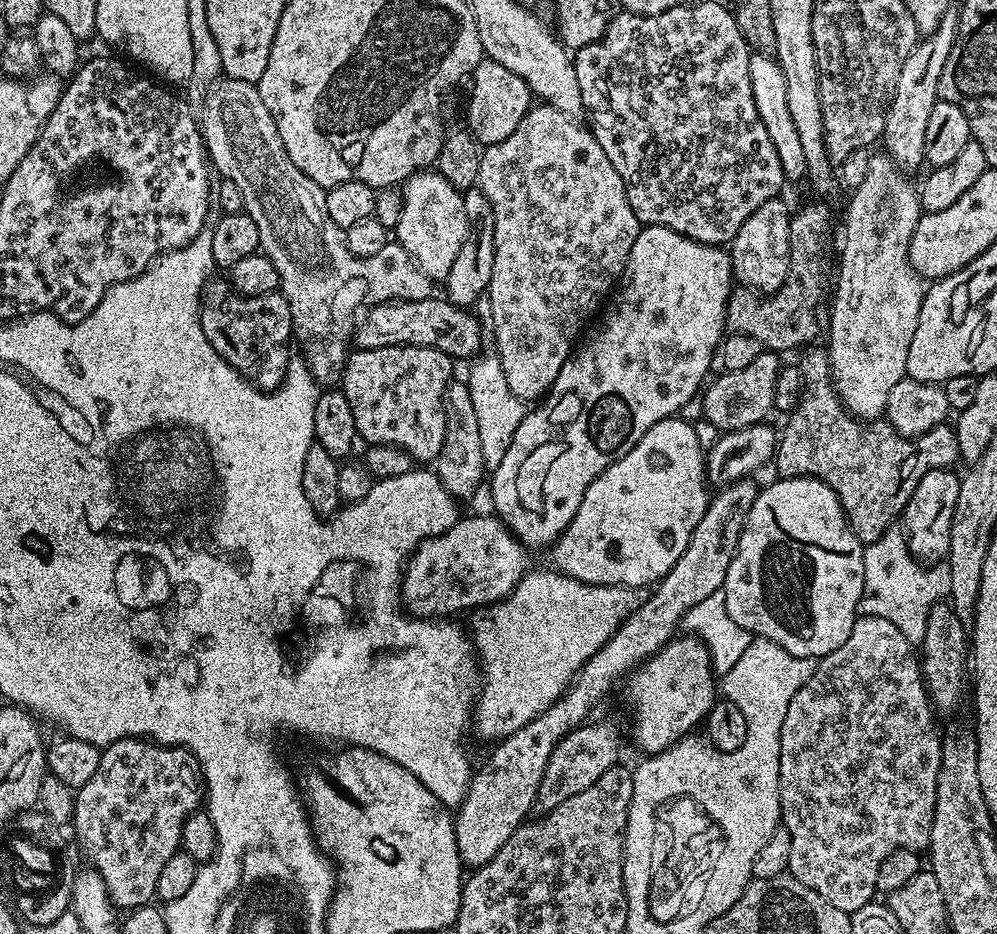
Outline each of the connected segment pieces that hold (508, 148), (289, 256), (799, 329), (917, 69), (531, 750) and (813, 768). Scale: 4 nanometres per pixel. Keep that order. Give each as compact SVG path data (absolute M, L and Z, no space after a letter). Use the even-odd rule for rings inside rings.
M541 103L539 106L528 109L522 122L518 122L514 134L510 134L510 138L502 138L502 142L489 144L482 151L482 166L478 170L478 178L480 179L478 187L480 193L487 198L494 210L494 270L490 270L490 282L486 293L492 311L490 317L492 332L496 335L494 351L500 358L502 374L506 374L507 391L513 397L516 395L520 400L536 402L547 396L554 386L562 366L577 347L586 325L601 311L602 305L609 299L610 293L619 285L620 276L624 272L626 262L630 258L630 250L634 246L634 238L638 238L642 227L634 210L630 210L630 202L626 198L622 178L618 178L618 170L614 170L610 158L606 158L606 150L602 150L602 146L598 146L592 131L587 127L583 128L579 124L580 122L579 119L562 114L562 110Z
M221 78L207 89L205 96L208 97L204 100L204 113L199 113L198 123L211 167L215 171L217 168L223 179L234 182L234 186L242 190L244 211L254 218L254 226L258 226L261 249L278 270L278 291L290 306L292 335L297 345L304 344L302 359L308 365L310 374L317 385L339 385L344 361L350 355L349 341L353 339L362 312L360 304L371 306L386 304L390 300L427 300L433 295L434 282L399 242L386 243L378 254L370 257L358 257L350 251L345 229L338 227L334 218L326 214L325 189L290 162L290 154L286 154L286 146L282 146L282 138L278 134L276 117L266 110L266 102L262 102L257 85Z
M816 204L805 212L795 213L792 216L792 268L788 271L786 282L771 295L757 294L741 286L733 287L724 319L727 331L750 334L750 338L758 338L767 351L777 354L795 353L811 345L819 332L821 335L822 321L826 316L824 268L820 265L820 259L824 256L824 235L827 232L826 205Z
M955 11L945 12L938 30L927 33L910 50L906 62L902 62L902 74L898 74L898 86L894 86L894 98L888 107L882 144L885 144L887 155L905 172L915 173L916 167L924 164L924 147L926 146L926 125L930 110L934 110L940 99L938 82L942 78L942 69L946 67L946 58L950 58L952 44L956 40L956 27L960 21Z
M752 478L735 480L733 484L723 485L717 491L720 493L709 499L706 514L702 514L702 522L694 526L694 534L690 534L682 558L678 558L660 583L651 589L644 604L638 606L638 610L634 610L634 614L630 614L615 634L580 667L580 673L559 700L522 726L522 730L499 741L488 761L473 771L464 801L454 812L461 864L472 870L481 868L510 842L510 834L529 819L528 811L533 811L538 785L542 774L546 774L546 762L550 762L550 754L554 754L558 742L591 717L588 715L592 707L611 690L620 675L621 679L662 650L677 635L685 614L698 606L702 598L710 598L714 590L724 587L726 570L730 570L750 506L756 501L758 484L754 481Z
M857 615L850 630L850 638L830 654L819 657L814 674L790 698L790 707L786 709L786 718L782 722L780 739L780 818L782 827L790 834L790 862L787 875L798 878L802 886L822 894L830 906L849 914L862 906L873 903L877 895L876 883L878 870L882 862L894 850L905 848L911 852L923 853L928 848L930 834L934 826L934 806L938 798L938 766L940 765L940 746L942 732L936 729L937 717L928 699L928 689L924 687L922 660L917 649L886 618Z

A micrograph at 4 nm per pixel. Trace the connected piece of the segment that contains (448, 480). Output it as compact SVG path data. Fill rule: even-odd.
M453 381L444 396L444 409L446 410L446 437L442 450L434 461L434 471L442 482L444 488L457 501L464 502L475 496L482 480L486 478L485 460L480 452L480 439L478 438L478 416L473 414L473 403L467 383Z

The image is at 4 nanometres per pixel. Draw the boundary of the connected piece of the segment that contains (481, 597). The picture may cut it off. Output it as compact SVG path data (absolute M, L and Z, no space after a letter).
M489 514L457 519L450 530L430 535L421 541L408 557L398 585L403 607L411 615L421 618L448 618L456 614L452 612L467 613L469 610L498 604L514 591L516 583L529 571L528 555L529 549L500 521L499 516Z

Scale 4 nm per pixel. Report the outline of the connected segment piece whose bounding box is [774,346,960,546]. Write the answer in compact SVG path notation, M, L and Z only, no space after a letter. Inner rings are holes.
M808 346L799 353L798 367L802 374L804 389L800 395L798 406L793 412L787 413L784 432L779 433L776 445L774 465L777 477L813 476L816 480L826 482L830 490L838 498L844 511L848 525L860 543L867 546L873 544L882 534L897 523L898 517L908 504L910 494L914 494L914 486L922 482L922 474L935 468L952 468L960 460L958 438L955 427L947 423L926 430L921 436L903 436L890 426L887 419L869 420L866 426L844 407L836 388L832 384L832 363L828 361L828 353L823 347Z

